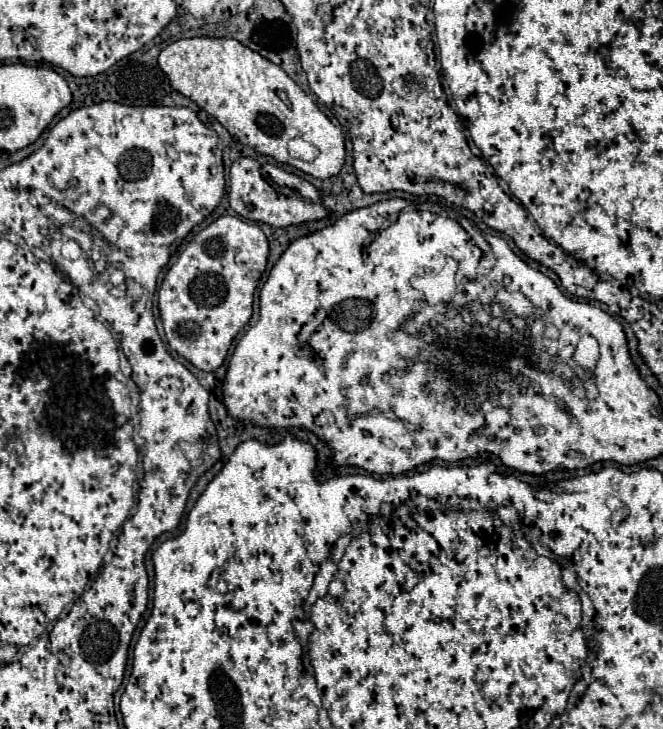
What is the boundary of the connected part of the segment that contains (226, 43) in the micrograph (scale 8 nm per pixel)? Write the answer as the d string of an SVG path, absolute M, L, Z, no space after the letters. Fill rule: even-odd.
M188 38L176 40L160 52L160 68L170 78L174 90L194 100L212 114L234 138L252 146L264 156L272 156L282 164L290 164L304 174L326 180L336 176L346 158L344 134L330 118L308 98L300 86L276 64L240 44L234 38ZM292 138L304 138L320 150L320 156L306 164L288 154L286 144Z

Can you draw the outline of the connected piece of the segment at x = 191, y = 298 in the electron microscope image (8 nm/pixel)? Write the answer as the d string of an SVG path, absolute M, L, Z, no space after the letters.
M220 216L208 228L200 230L182 250L178 260L170 266L158 292L158 310L170 348L198 370L214 372L216 368L220 368L228 356L232 340L252 318L254 290L260 282L262 272L266 270L266 262L268 240L254 222L246 222L236 216Z

